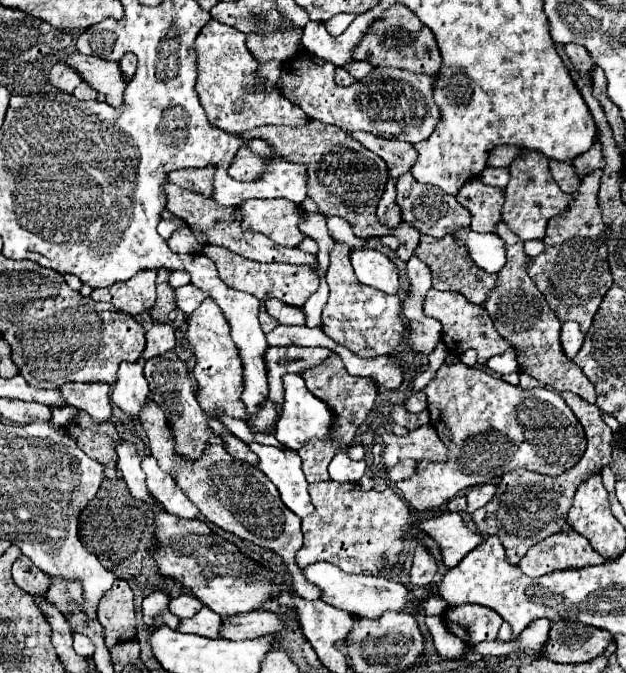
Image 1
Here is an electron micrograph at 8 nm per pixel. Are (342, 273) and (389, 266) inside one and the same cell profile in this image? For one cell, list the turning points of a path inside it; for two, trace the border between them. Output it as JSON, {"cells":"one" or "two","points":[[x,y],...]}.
{"cells":"two","points":[[352,250],[350,256],[352,268],[361,283],[378,289],[383,293],[397,294]]}

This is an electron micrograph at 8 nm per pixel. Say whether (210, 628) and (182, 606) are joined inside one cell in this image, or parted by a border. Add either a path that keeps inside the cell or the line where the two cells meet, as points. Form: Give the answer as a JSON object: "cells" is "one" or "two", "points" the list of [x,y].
{"cells":"two","points":[[181,619],[188,619],[189,617],[194,617],[204,606]]}

